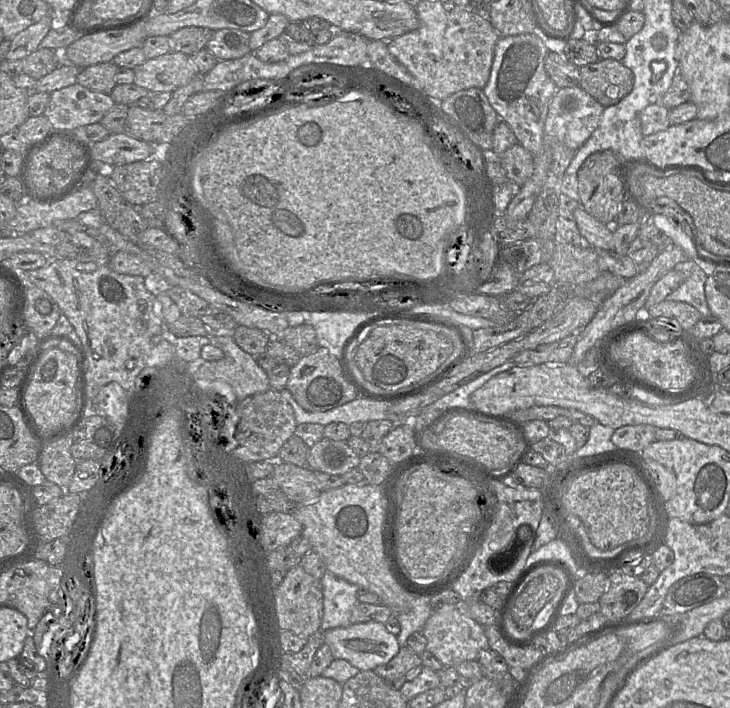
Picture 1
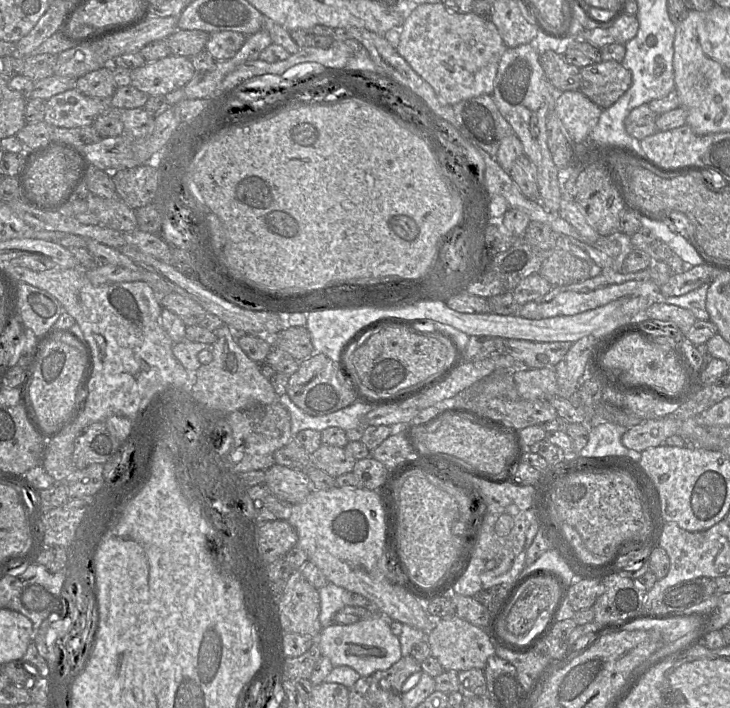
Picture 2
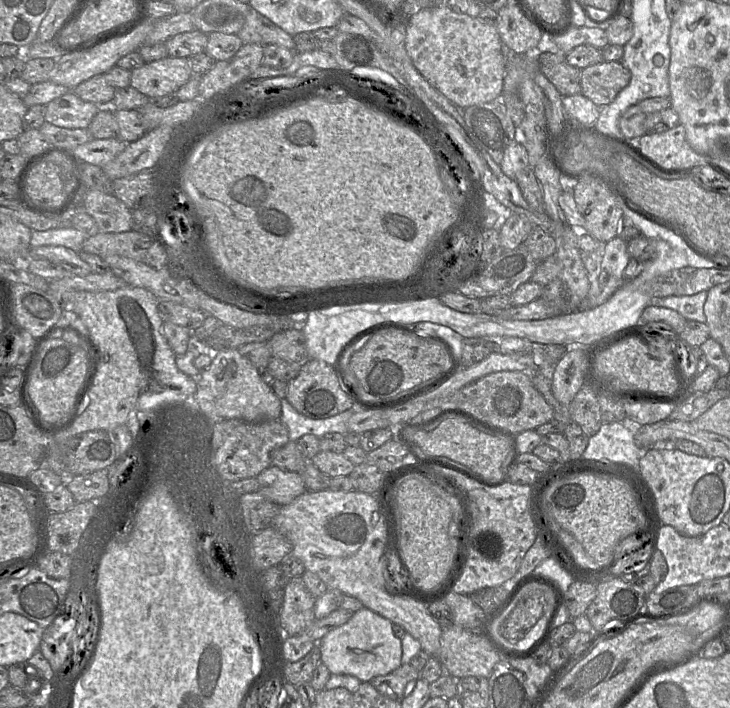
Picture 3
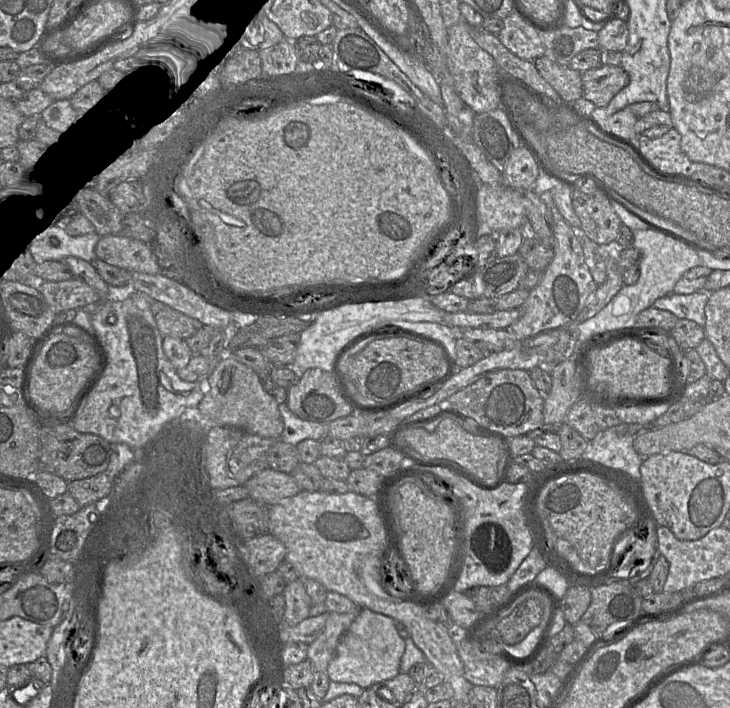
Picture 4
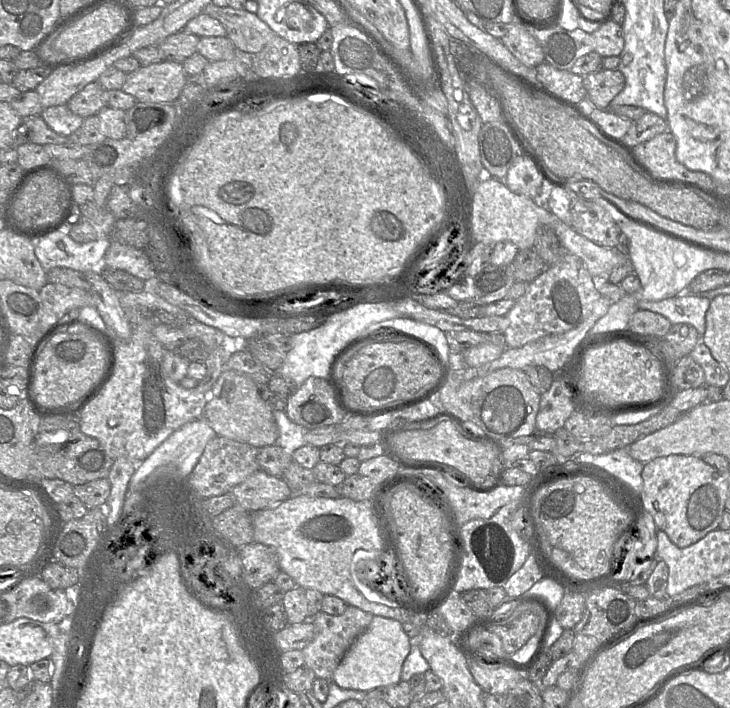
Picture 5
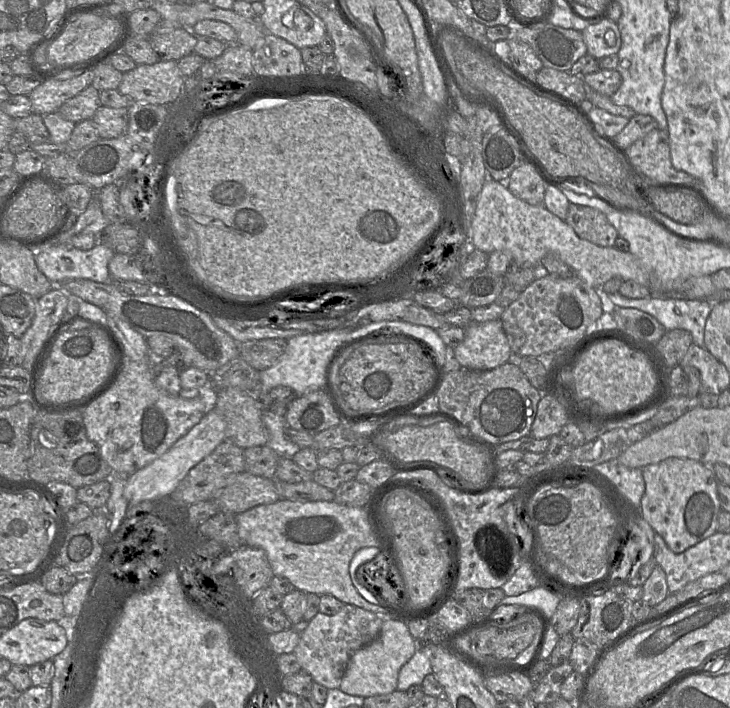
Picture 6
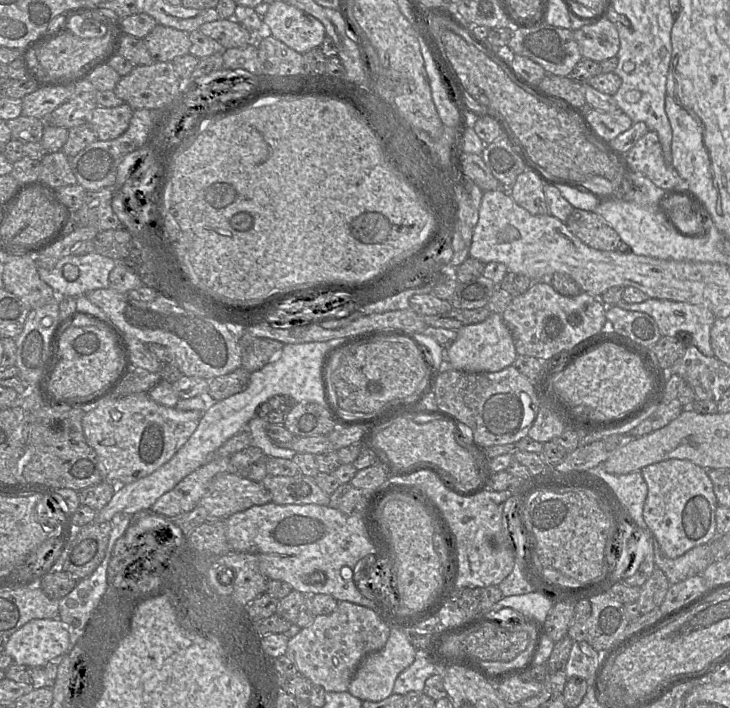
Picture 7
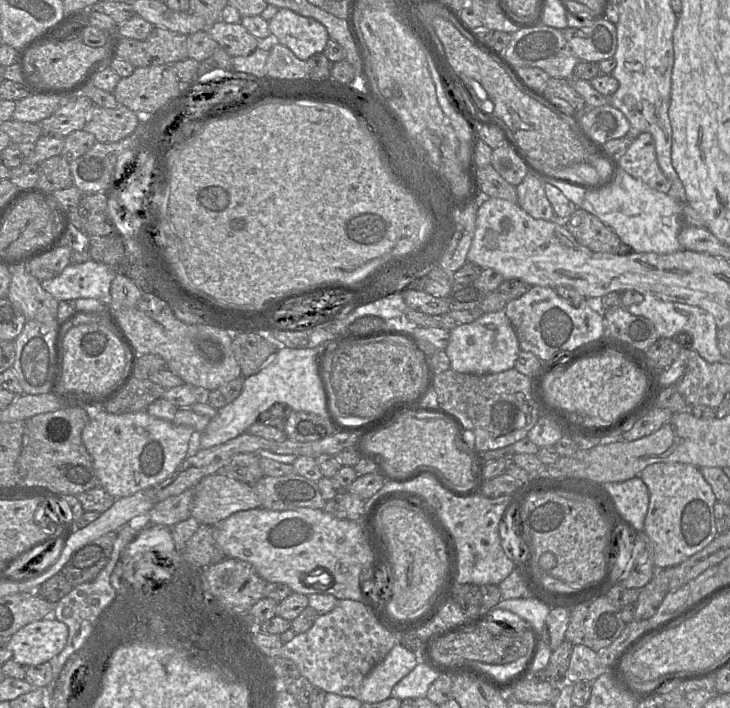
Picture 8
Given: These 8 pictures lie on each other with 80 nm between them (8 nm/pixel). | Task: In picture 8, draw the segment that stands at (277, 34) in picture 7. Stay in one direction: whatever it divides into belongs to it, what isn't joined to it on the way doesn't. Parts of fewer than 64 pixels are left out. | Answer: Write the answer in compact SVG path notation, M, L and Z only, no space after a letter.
M280 8L268 21L268 27L280 44L304 61L316 53L322 53L329 39L323 24L287 8Z

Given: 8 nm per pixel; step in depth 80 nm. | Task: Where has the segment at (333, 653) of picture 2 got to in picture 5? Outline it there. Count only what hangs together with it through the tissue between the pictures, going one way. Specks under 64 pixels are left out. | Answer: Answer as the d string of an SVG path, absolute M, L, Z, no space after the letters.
M373 615L368 627L354 640L335 669L332 682L343 689L364 692L397 684L401 681L402 666L411 646L411 639L404 631L401 622Z

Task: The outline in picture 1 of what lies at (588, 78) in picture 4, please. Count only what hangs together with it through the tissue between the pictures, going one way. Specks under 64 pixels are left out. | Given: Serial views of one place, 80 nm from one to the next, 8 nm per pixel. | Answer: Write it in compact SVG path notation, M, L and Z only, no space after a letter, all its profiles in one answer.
M599 59L579 68L579 86L602 106L617 104L633 88L633 72L615 59Z

